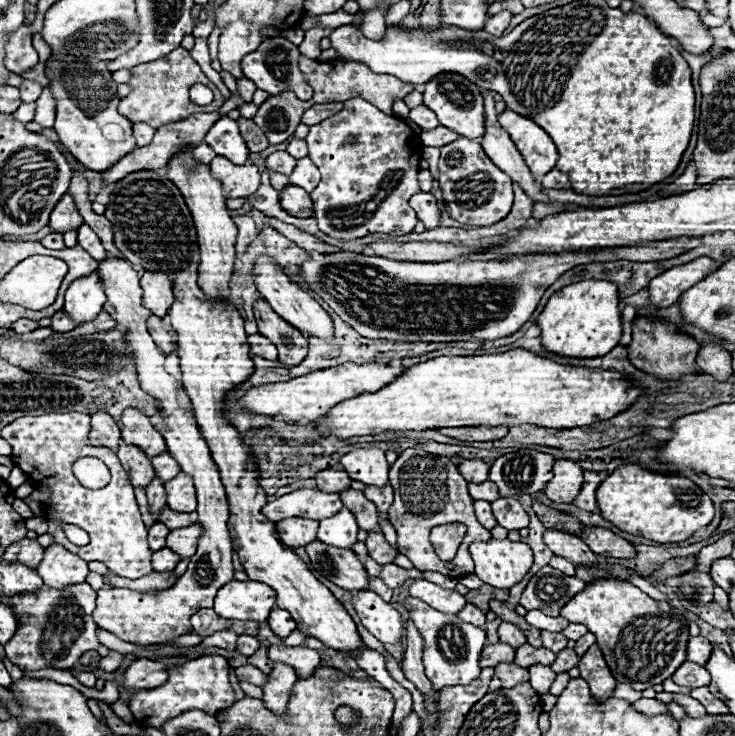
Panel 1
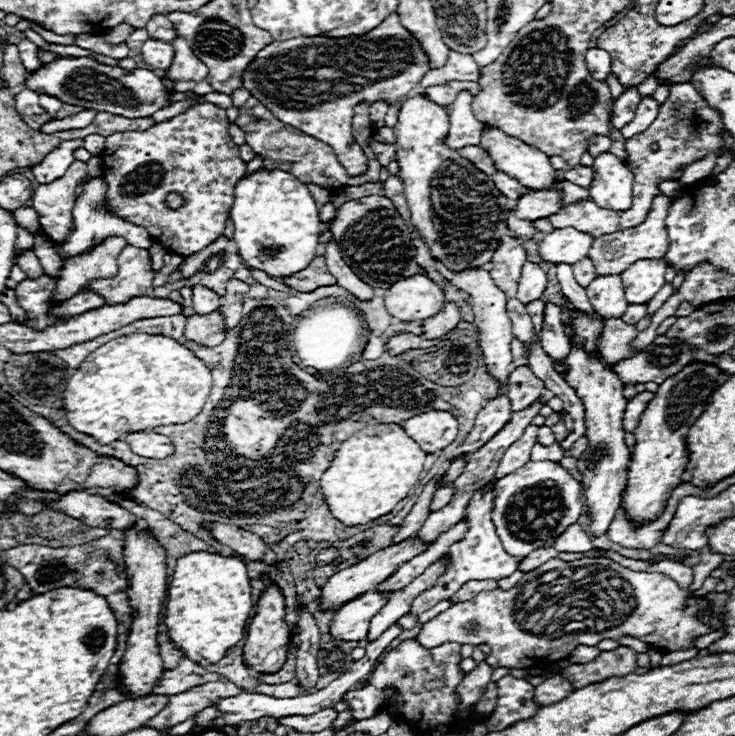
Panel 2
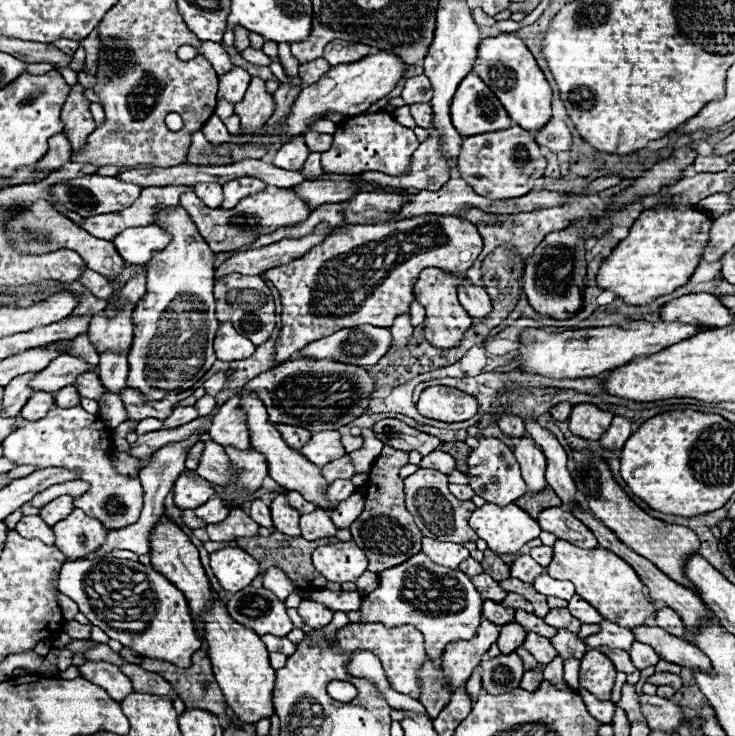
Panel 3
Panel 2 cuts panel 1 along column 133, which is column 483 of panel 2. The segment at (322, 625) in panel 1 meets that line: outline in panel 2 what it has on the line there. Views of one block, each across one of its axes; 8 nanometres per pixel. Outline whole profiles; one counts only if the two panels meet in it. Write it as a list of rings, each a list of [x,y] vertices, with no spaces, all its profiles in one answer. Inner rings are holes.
[[[426,94],[408,96],[400,104],[398,122],[392,128],[396,134],[396,162],[400,166],[400,178],[406,186],[406,200],[412,214],[412,224],[428,244],[434,258],[442,260],[452,270],[474,268],[490,262],[498,240],[502,234],[508,232],[506,216],[516,206],[512,200],[502,196],[494,182],[480,172],[472,162],[462,158],[456,150],[450,150],[444,144],[444,136],[448,132],[448,114],[444,106],[434,104],[426,98]]]

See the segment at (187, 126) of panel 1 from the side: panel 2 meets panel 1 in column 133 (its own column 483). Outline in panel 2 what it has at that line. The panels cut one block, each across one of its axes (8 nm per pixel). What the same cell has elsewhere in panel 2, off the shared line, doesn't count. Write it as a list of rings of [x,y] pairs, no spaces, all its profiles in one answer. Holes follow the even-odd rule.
[[[464,146],[458,152],[462,152],[462,156],[466,156],[466,158],[470,158],[470,162],[474,162],[474,166],[478,166],[478,170],[482,170],[484,174],[492,176],[496,172],[494,162],[490,160],[490,156],[482,148],[478,148],[478,146]]]

